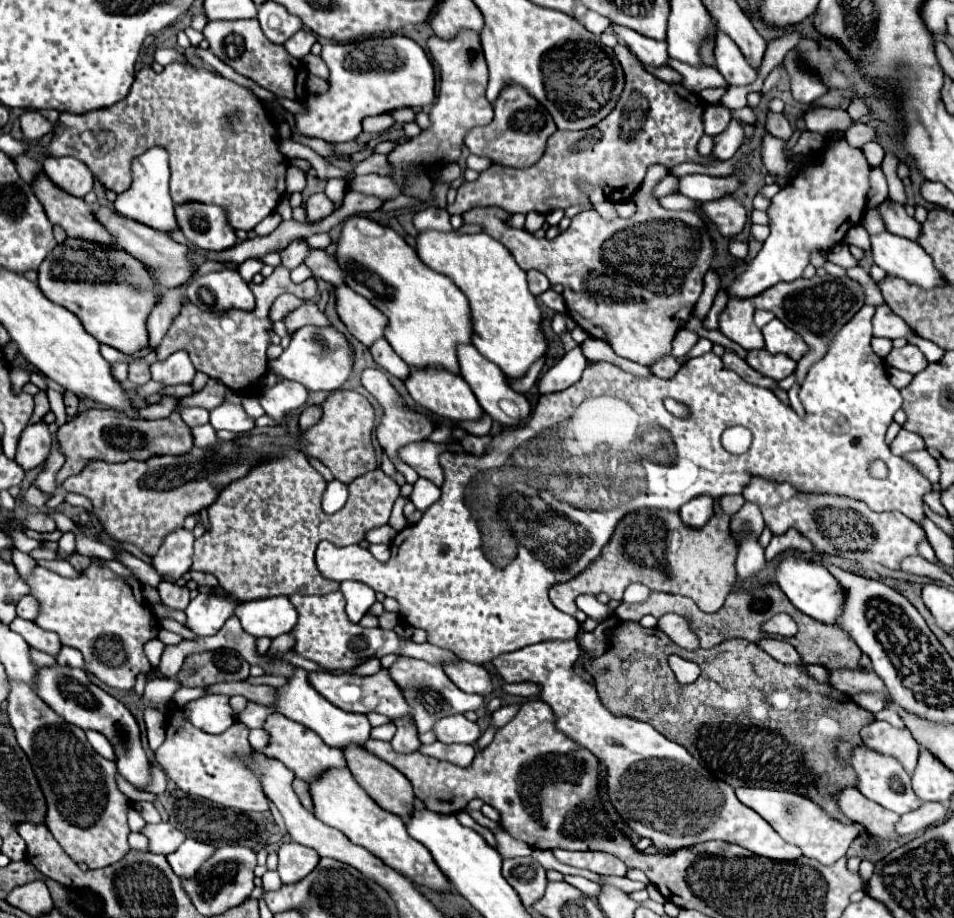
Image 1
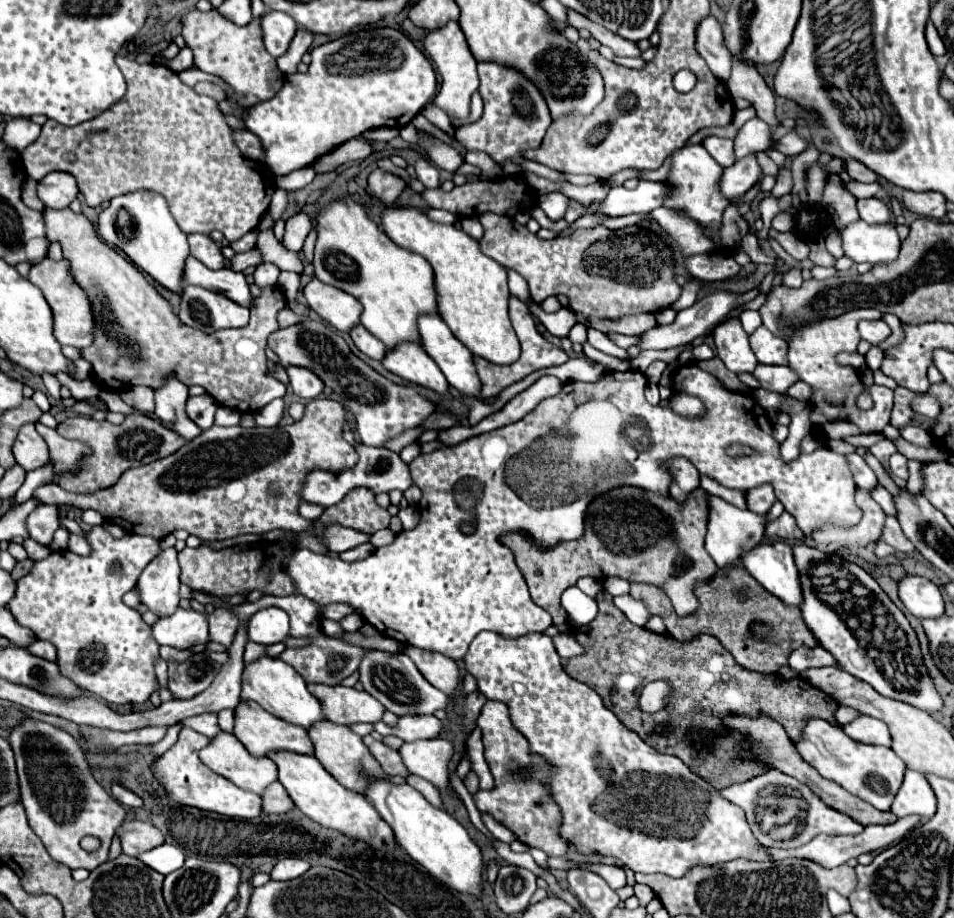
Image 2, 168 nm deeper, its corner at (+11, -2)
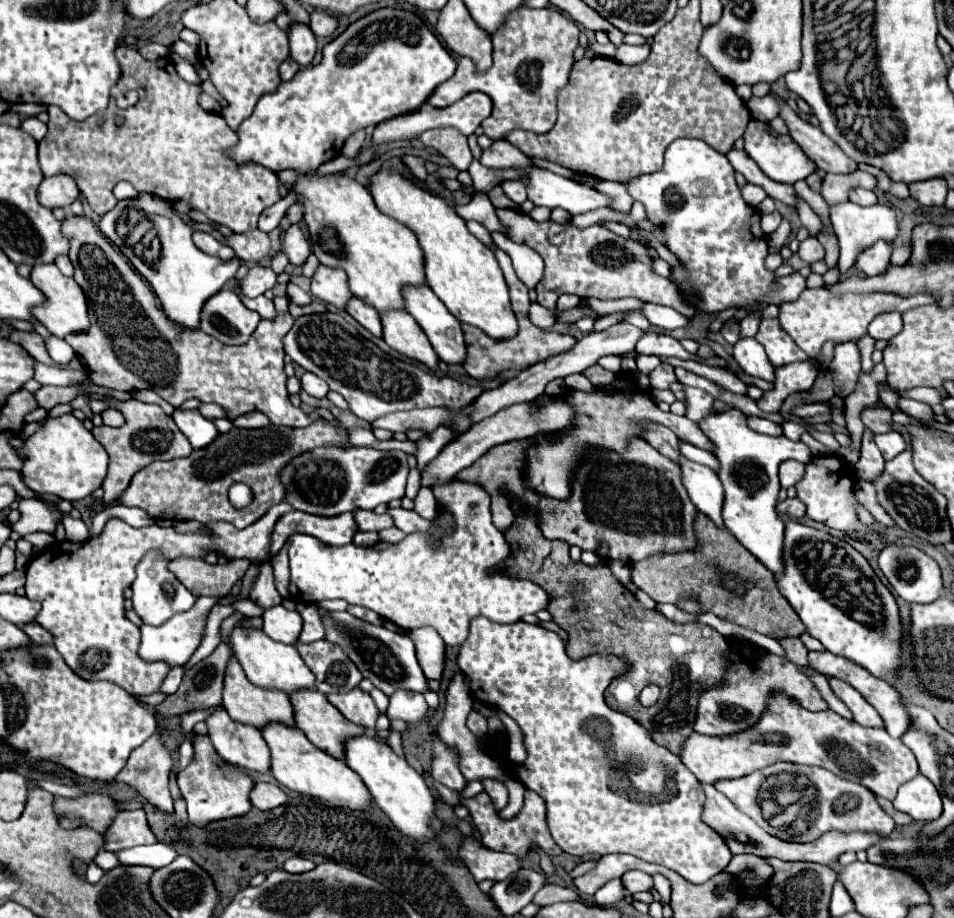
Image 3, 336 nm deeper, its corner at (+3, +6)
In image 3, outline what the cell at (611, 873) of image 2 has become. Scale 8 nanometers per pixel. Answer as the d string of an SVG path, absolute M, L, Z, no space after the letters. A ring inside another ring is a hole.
M627 871L621 875L621 881L625 885L625 889L629 893L635 893L635 891L647 891L647 889L653 889L653 879L651 875L643 873L643 871Z

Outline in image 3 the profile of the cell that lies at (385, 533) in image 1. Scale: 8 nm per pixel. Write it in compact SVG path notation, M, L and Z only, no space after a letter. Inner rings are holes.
M313 421L313 425L303 429L289 429L289 427L277 427L269 425L263 429L239 429L231 427L229 433L219 433L213 443L209 443L205 449L195 449L189 457L183 459L171 459L171 461L153 461L141 471L133 475L133 481L129 483L129 489L121 495L119 503L127 507L139 507L147 511L153 519L171 519L171 521L189 521L195 519L203 525L209 525L213 521L227 521L233 523L237 529L243 529L255 521L259 521L273 505L281 503L285 499L285 485L281 485L281 469L301 453L307 453L315 447L345 447L345 429L337 429L337 425L325 425L325 421ZM243 481L253 489L253 503L245 509L231 507L227 499L227 491L233 483Z

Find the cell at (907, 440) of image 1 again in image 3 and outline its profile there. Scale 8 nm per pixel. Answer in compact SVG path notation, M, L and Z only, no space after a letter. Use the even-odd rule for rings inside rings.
M897 431L875 435L875 443L877 443L877 447L881 449L881 453L883 453L883 457L887 461L893 459L895 455L899 455L905 449L905 441L903 441L903 437Z

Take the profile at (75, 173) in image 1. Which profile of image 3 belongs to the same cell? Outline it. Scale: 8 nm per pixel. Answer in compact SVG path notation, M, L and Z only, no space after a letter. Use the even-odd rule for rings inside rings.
M65 173L53 175L53 177L45 177L37 189L37 199L43 207L69 207L75 199L79 197L79 189L77 183L73 183L73 179Z

